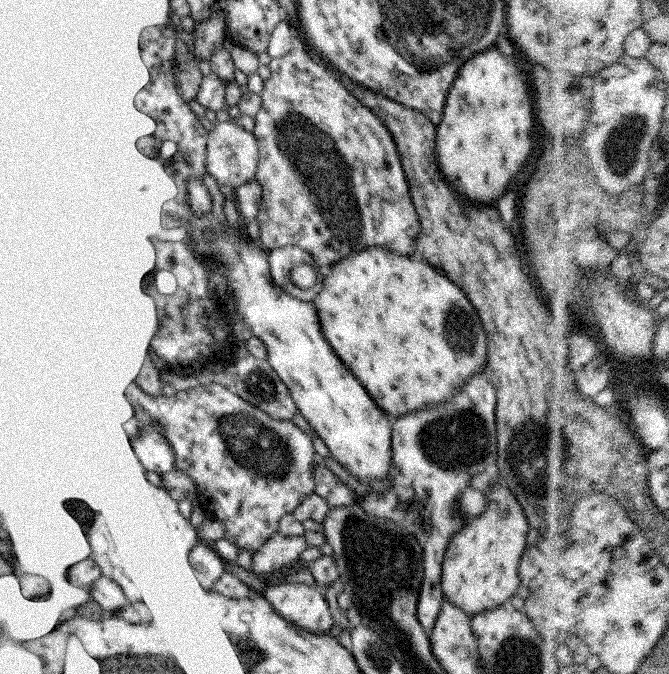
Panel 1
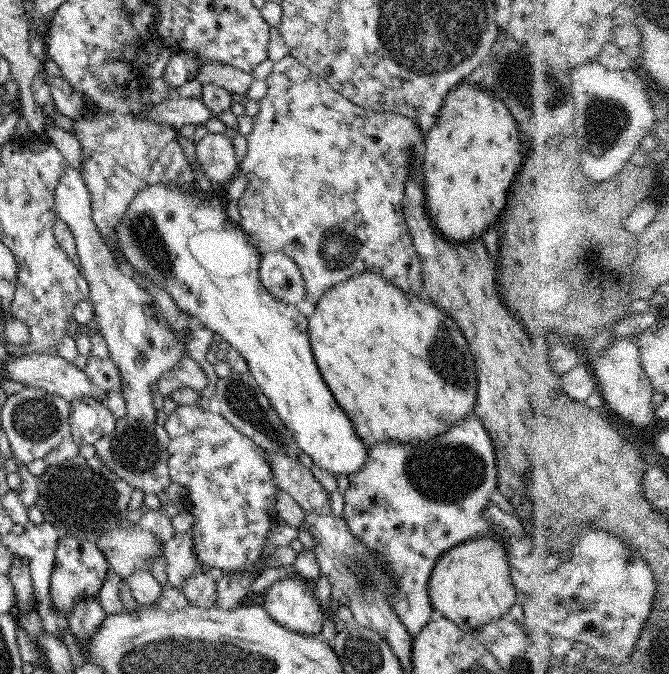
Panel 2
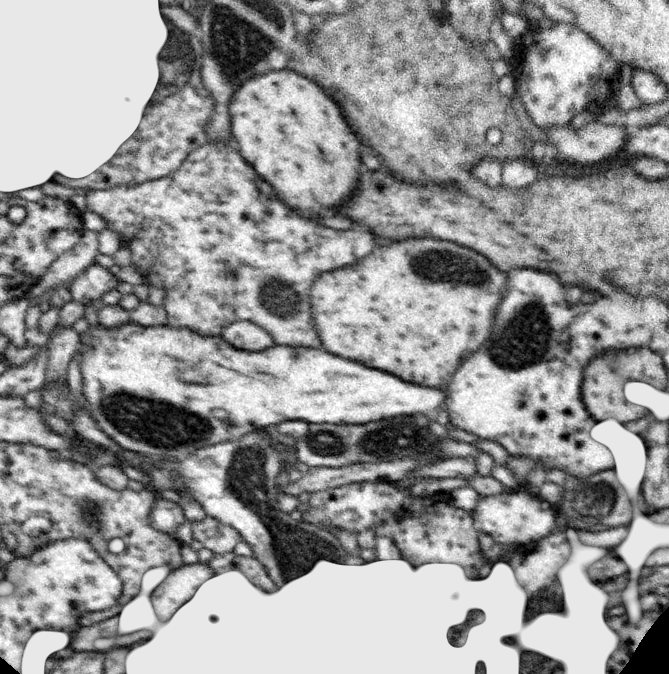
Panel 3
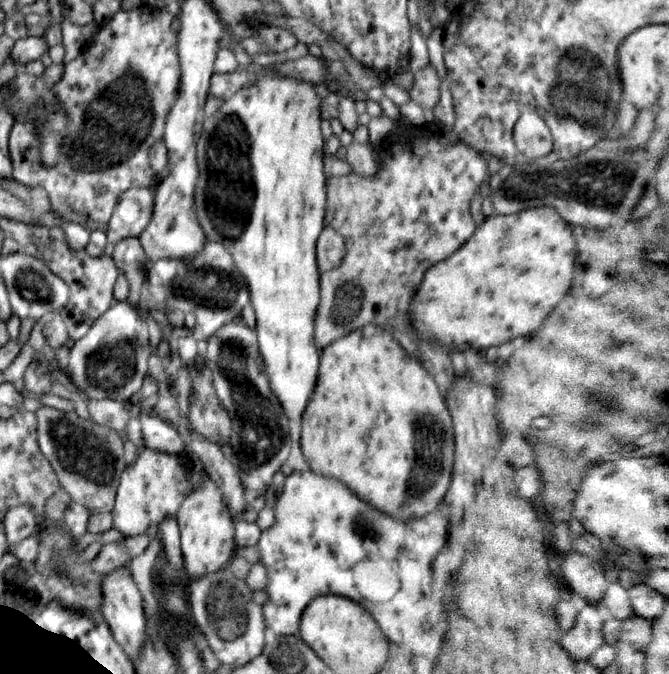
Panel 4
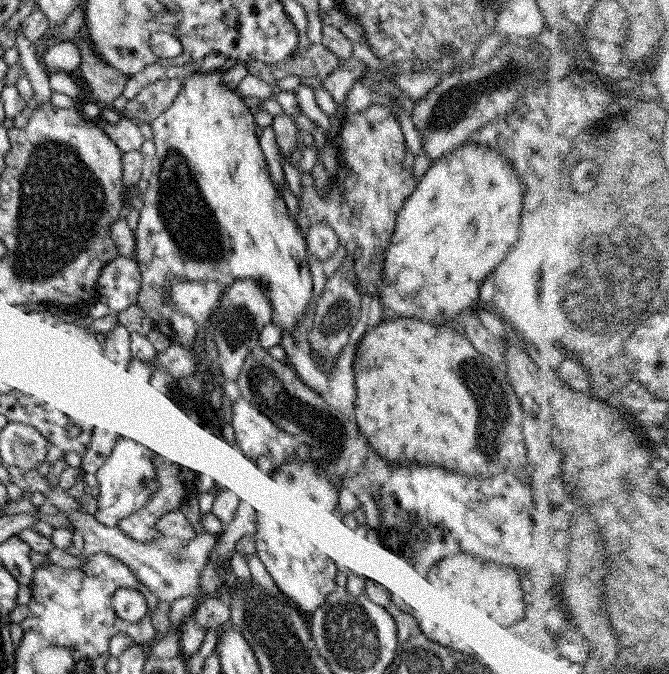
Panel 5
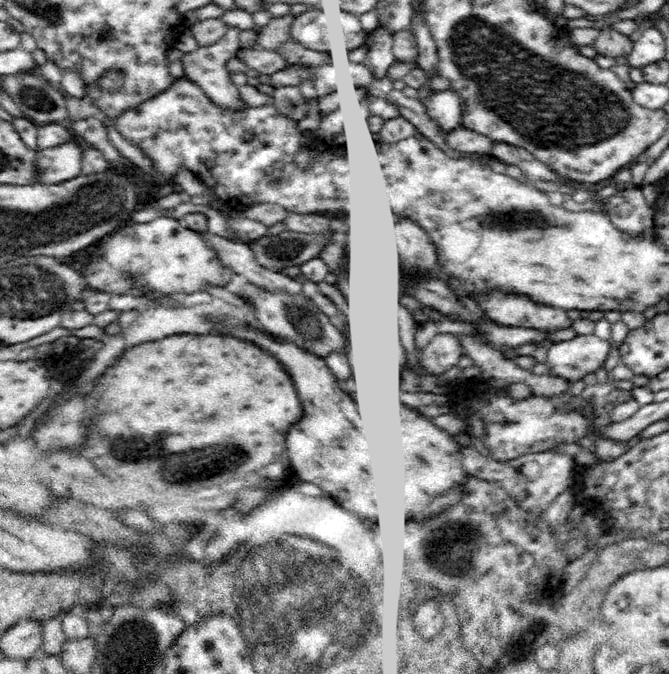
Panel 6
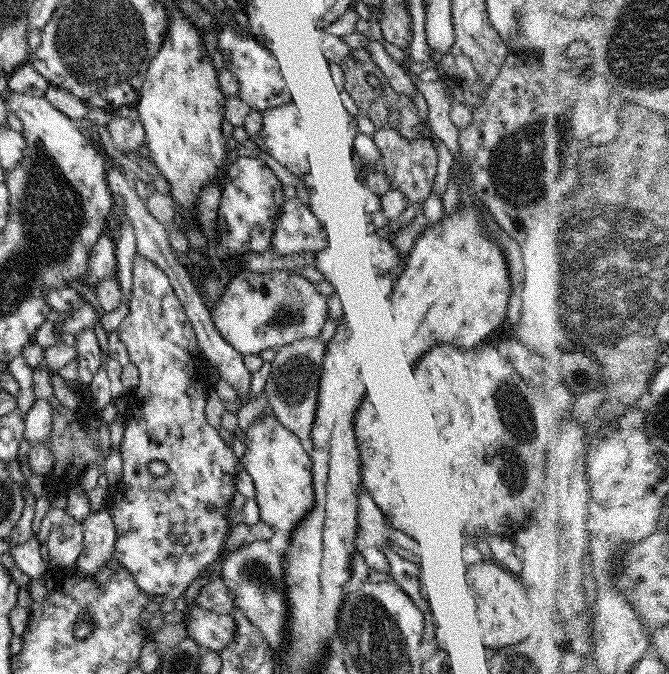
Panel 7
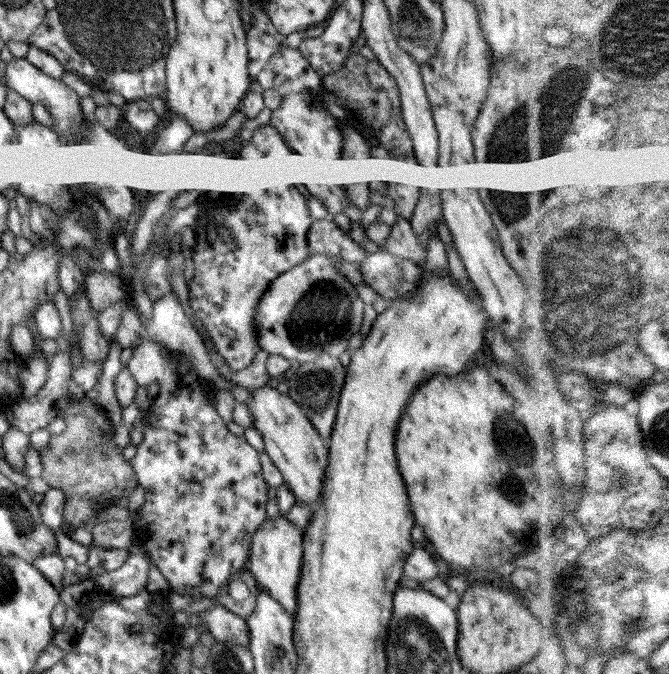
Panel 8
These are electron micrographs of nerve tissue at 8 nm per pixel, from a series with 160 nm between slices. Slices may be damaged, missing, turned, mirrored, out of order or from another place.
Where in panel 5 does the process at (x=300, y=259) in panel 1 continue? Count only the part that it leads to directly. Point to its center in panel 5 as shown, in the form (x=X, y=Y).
(x=322, y=241)

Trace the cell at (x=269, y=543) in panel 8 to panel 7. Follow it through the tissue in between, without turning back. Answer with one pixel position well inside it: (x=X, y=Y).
(x=254, y=573)

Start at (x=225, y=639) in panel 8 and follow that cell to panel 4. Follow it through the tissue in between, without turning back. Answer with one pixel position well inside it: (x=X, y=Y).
(x=123, y=606)

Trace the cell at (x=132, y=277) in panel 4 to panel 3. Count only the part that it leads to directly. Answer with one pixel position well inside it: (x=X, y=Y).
(x=220, y=537)

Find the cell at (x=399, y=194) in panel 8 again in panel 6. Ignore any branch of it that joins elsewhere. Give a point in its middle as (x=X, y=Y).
(x=513, y=429)

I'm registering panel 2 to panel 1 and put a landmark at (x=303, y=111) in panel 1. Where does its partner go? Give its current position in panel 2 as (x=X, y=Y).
(x=288, y=120)

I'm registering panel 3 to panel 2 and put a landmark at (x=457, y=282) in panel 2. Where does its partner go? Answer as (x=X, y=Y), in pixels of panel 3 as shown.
(x=366, y=206)

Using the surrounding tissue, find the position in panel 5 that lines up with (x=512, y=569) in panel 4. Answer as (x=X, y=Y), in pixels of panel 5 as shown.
(x=600, y=462)

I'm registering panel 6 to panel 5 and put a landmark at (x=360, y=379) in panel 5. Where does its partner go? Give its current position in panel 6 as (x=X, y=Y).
(x=255, y=337)

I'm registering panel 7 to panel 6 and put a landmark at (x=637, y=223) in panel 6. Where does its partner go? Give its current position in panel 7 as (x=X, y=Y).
(x=130, y=116)

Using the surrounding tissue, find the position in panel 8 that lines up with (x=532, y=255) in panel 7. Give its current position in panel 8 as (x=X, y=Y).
(x=517, y=269)

